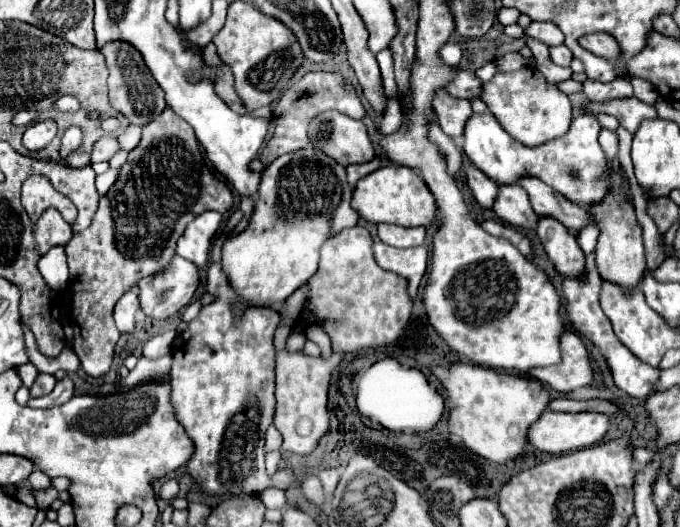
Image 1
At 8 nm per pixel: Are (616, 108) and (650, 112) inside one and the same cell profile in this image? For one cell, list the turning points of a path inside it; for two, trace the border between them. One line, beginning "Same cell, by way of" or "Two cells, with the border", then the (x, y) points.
Same cell, by way of (626, 113)

